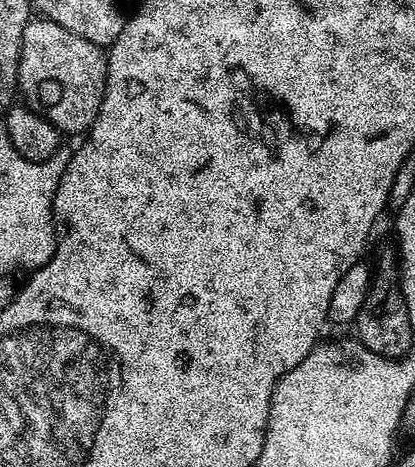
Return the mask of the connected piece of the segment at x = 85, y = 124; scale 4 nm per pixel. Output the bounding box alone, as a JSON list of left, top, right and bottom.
[18,17,107,132]

